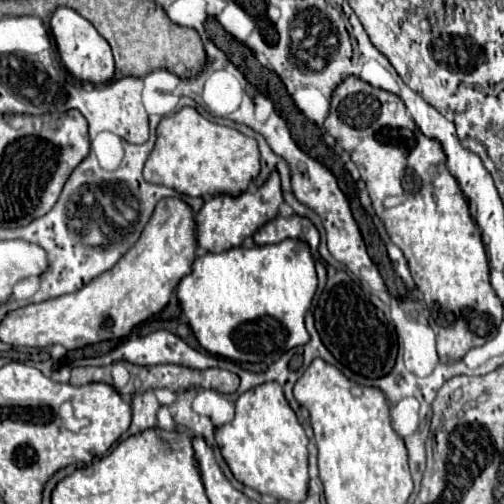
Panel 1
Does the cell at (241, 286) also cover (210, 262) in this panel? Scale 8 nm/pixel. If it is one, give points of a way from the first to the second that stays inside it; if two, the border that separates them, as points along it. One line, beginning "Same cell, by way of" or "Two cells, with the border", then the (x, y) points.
Same cell, by way of (225, 272)

